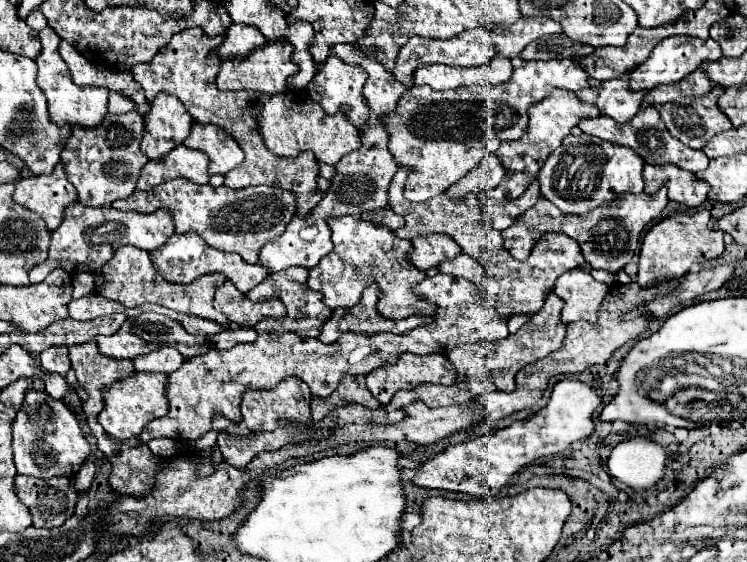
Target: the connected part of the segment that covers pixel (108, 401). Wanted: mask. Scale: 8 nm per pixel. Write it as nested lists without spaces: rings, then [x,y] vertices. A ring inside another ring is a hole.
[[[134,371],[130,377],[122,379],[122,381],[114,381],[102,393],[104,409],[98,415],[98,423],[114,439],[138,437],[140,431],[152,419],[164,417],[168,413],[166,387],[168,387],[168,375],[166,373],[140,373],[140,371]]]

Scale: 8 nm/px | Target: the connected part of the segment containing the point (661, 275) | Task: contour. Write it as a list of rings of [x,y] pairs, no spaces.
[[[692,209],[686,213],[674,213],[672,217],[654,225],[642,243],[638,257],[638,285],[648,289],[652,285],[682,279],[694,263],[710,261],[722,255],[724,251],[724,233],[710,229],[710,211]]]

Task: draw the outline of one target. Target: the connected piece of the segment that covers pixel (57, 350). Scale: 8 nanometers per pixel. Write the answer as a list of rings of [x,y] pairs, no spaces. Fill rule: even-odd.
[[[50,347],[40,355],[40,365],[46,373],[60,373],[62,377],[70,371],[70,359],[66,347]]]

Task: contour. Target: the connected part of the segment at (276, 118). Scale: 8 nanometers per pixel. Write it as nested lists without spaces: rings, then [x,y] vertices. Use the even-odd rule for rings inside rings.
[[[292,92],[273,95],[265,102],[262,113],[258,115],[258,125],[264,145],[280,157],[296,157],[302,151],[312,151],[318,161],[336,165],[336,161],[340,161],[344,155],[360,147],[358,129],[348,125],[348,121],[344,121],[344,115],[340,113],[324,113],[324,109],[318,103],[314,103],[307,94],[304,94],[303,98],[297,93],[297,99]]]

